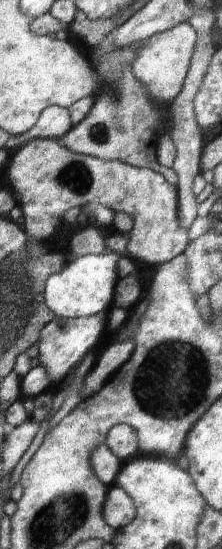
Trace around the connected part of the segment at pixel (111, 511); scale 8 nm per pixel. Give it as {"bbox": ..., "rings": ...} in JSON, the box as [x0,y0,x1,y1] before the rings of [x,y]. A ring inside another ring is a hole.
{"bbox":[103,486,136,530],"rings":[[[113,486],[107,490],[103,515],[112,528],[119,530],[126,527],[136,517],[136,505],[123,489]]]}

